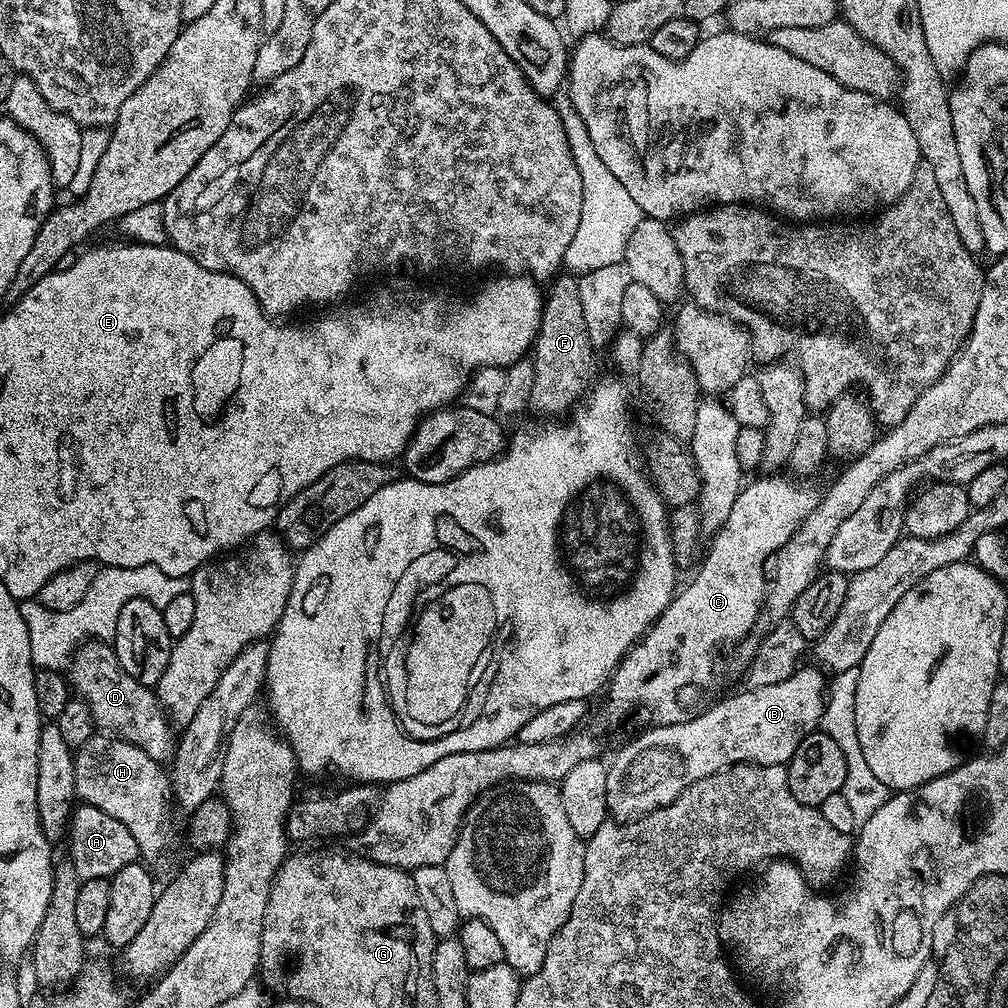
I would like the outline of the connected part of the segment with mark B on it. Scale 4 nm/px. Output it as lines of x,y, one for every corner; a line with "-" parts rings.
797,667
795,674
770,686
748,688
737,696
720,700
712,709
701,711
693,720
677,724
657,723
656,728
636,736
608,764
606,774
606,794
611,819
616,822
637,820
639,816
650,814
656,808
664,808
674,802
694,782
710,778
714,774
734,764
782,764
787,765
794,750
812,732
817,731
824,709
826,676
819,667

